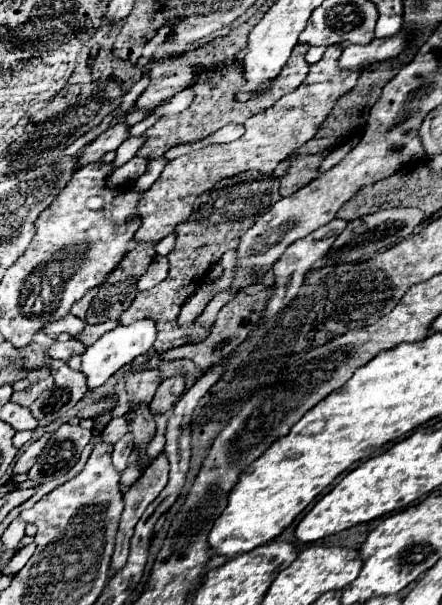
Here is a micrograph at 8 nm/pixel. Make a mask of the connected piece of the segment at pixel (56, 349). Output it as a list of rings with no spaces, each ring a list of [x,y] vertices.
[[[68,339],[68,341],[54,341],[46,355],[52,357],[52,359],[62,359],[62,361],[68,361],[72,355],[82,355],[84,353],[84,345],[76,339]]]

